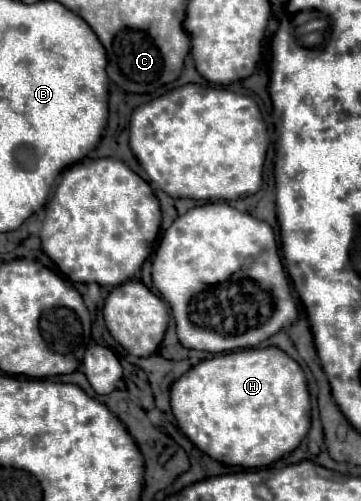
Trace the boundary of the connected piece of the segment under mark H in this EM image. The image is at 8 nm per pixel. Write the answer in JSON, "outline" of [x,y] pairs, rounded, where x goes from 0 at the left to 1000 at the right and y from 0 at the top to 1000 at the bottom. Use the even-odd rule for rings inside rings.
{"outline":[[[762,691],[557,719],[474,770],[474,818],[501,862],[590,918],[634,930],[745,930],[817,898],[856,858],[856,814],[834,731]]]}

